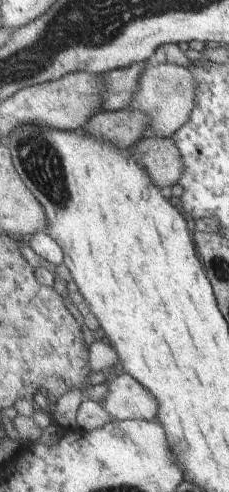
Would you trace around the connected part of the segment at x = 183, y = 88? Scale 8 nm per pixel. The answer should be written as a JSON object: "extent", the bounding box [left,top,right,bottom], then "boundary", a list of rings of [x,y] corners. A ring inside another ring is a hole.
{"extent":[126,60,197,137],"boundary":[[[154,60],[146,63],[139,81],[139,91],[126,109],[140,110],[151,117],[148,134],[172,137],[184,124],[188,123],[195,108],[197,81],[189,66],[160,64]]]}

